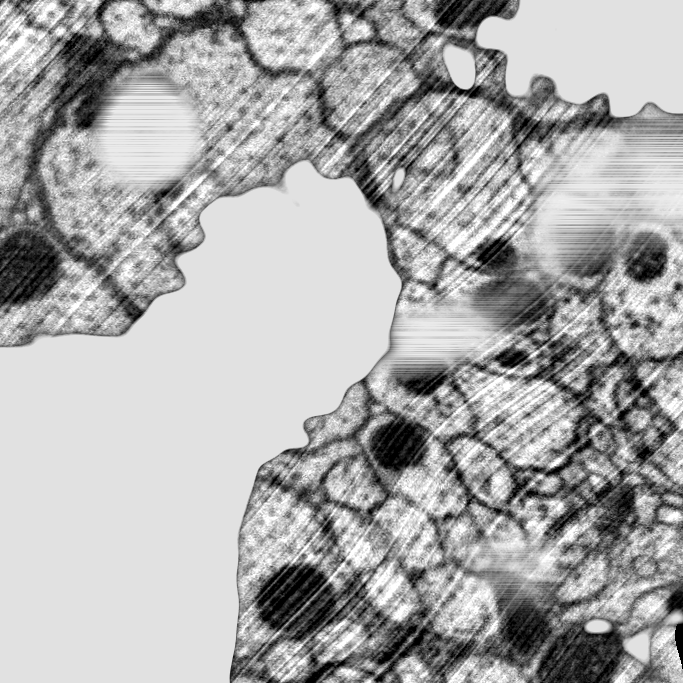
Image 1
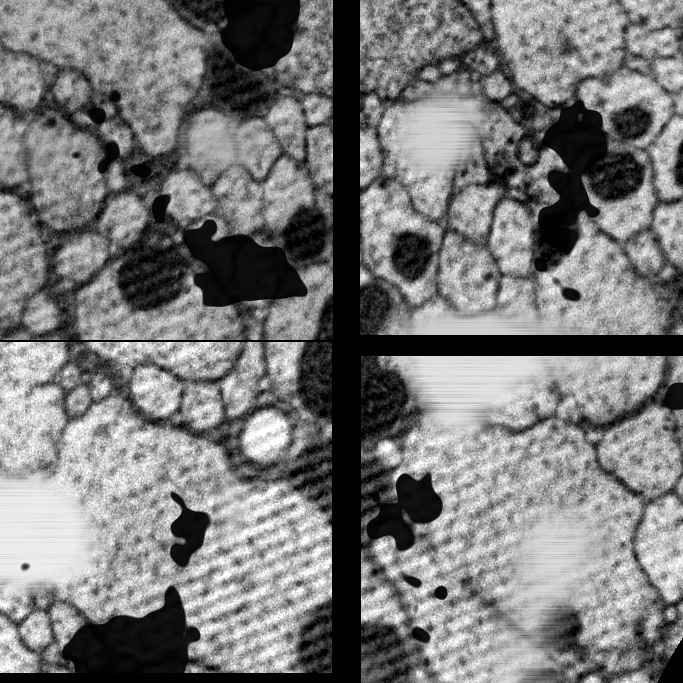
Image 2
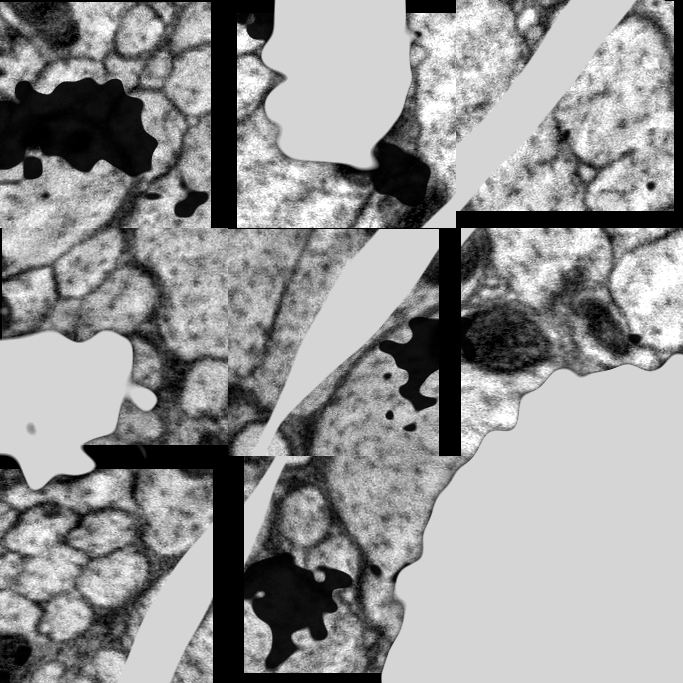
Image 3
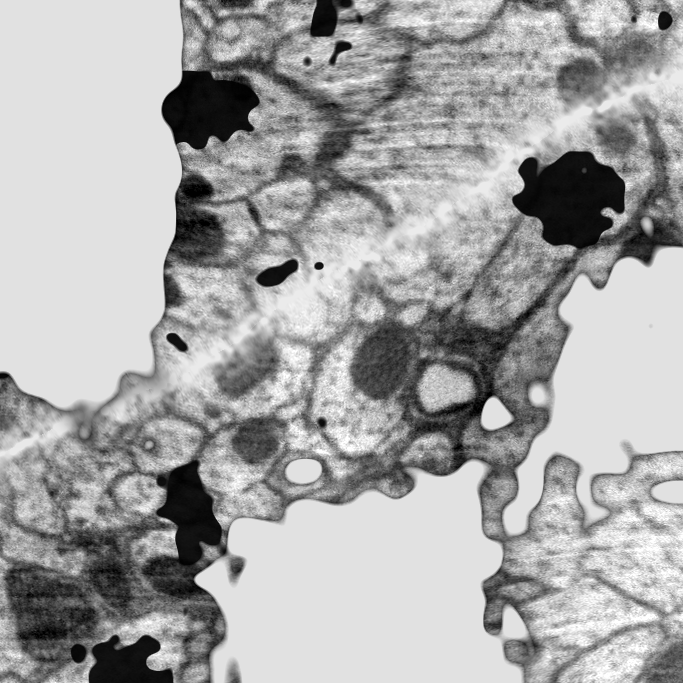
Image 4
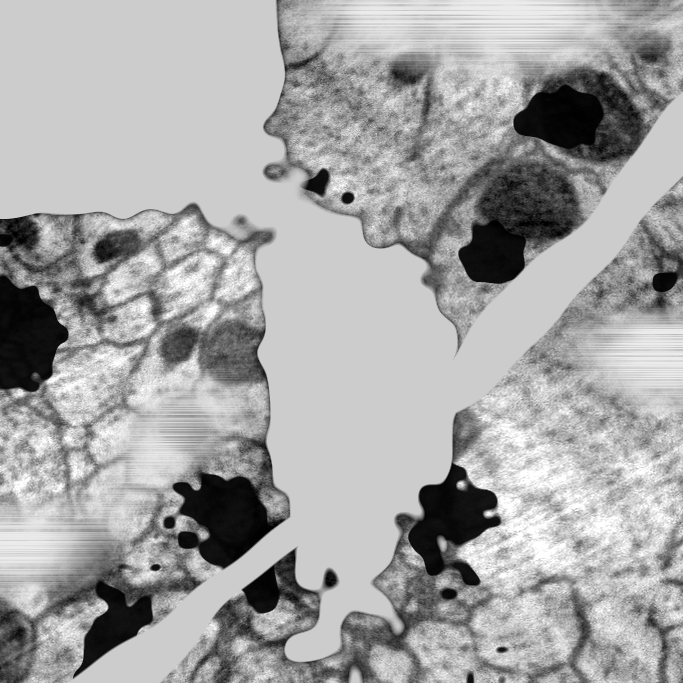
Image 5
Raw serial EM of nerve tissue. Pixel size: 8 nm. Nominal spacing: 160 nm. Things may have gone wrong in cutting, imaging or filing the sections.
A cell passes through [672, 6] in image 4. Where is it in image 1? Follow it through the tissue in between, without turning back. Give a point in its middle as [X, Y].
[46, 12]

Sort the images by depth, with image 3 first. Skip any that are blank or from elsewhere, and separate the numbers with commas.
3, 4, 1, 2, 5

